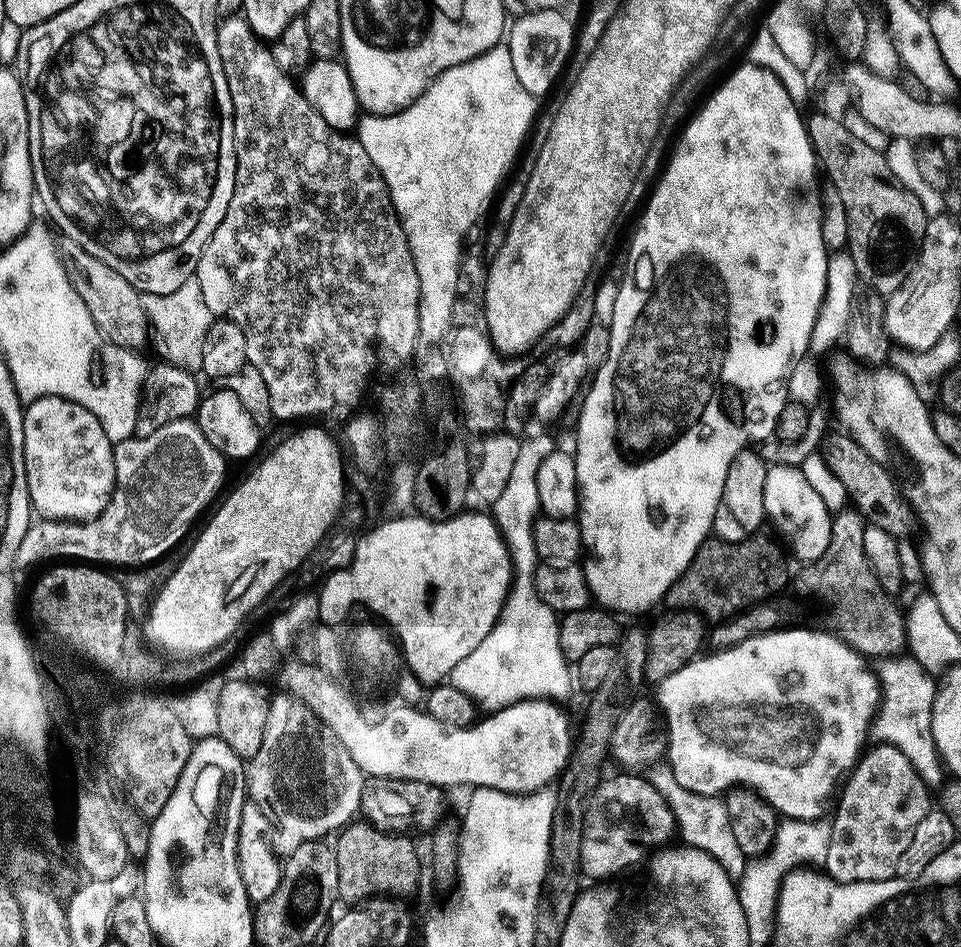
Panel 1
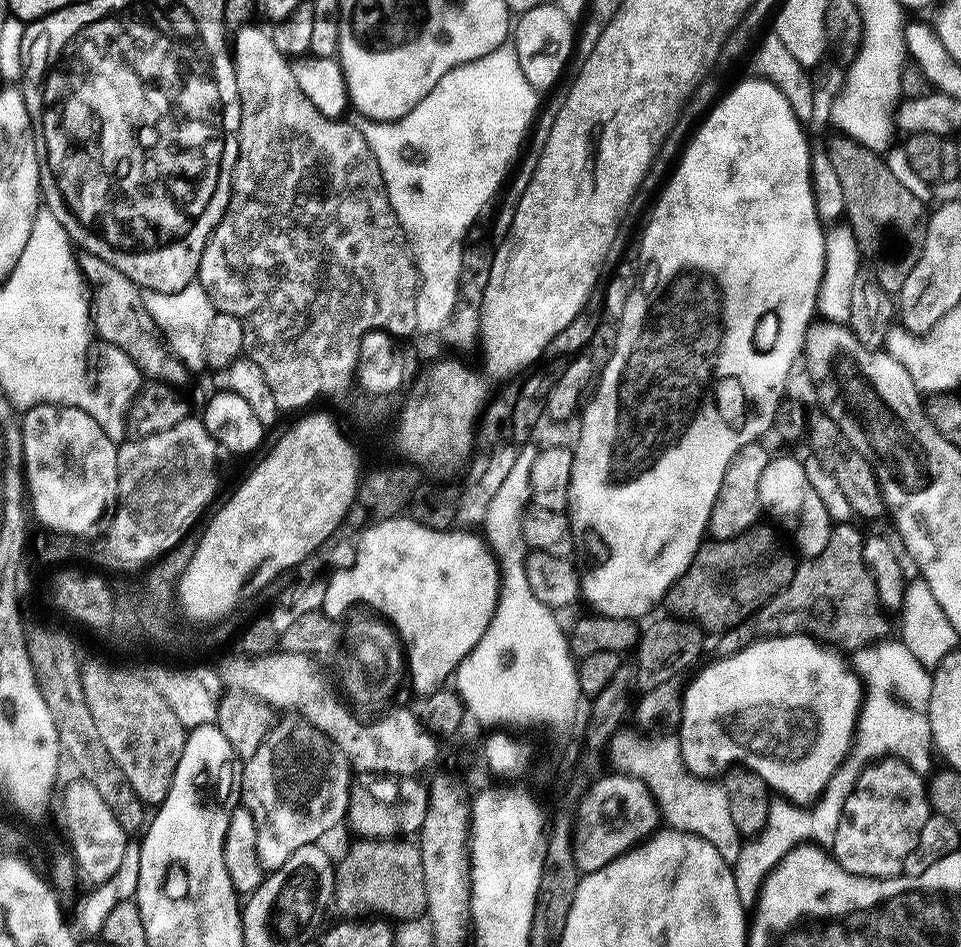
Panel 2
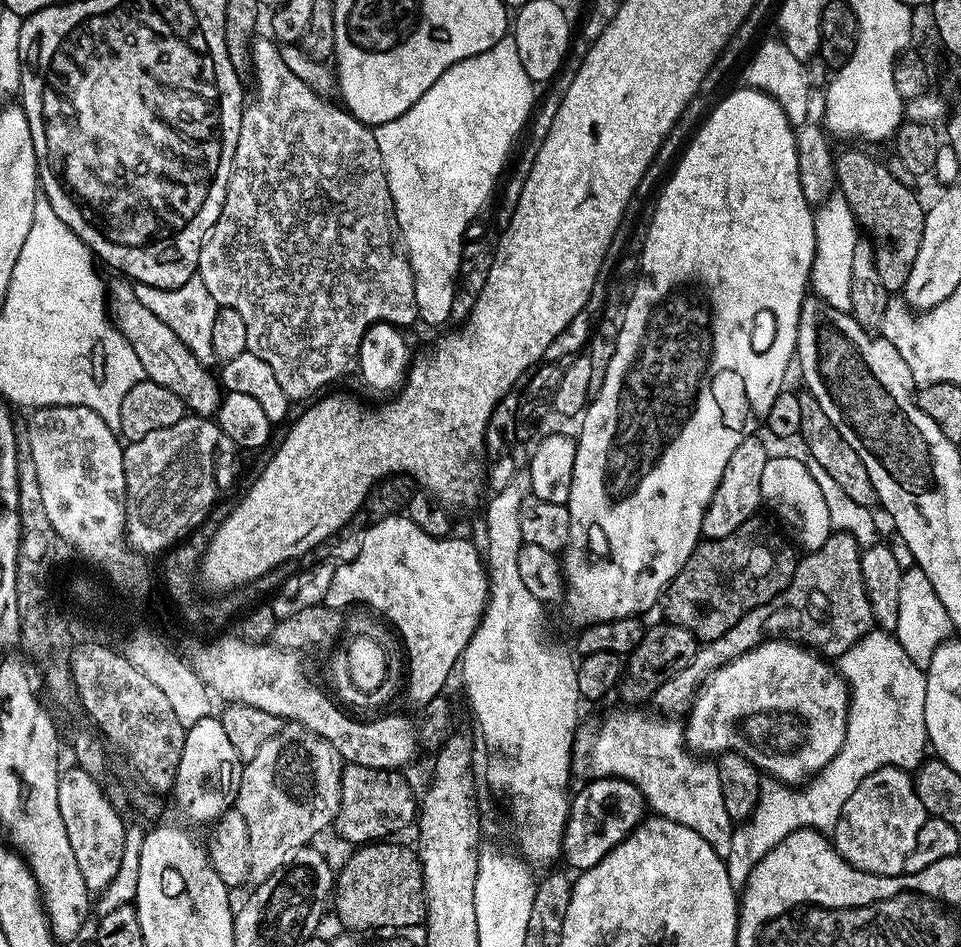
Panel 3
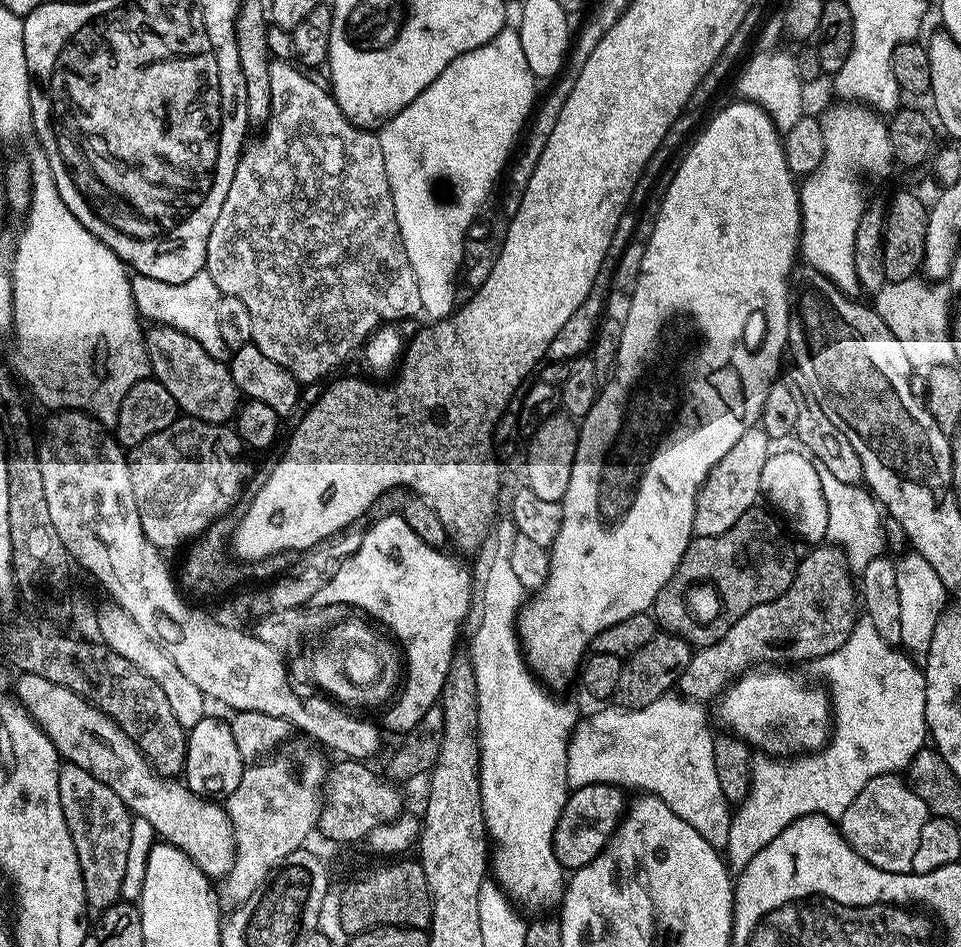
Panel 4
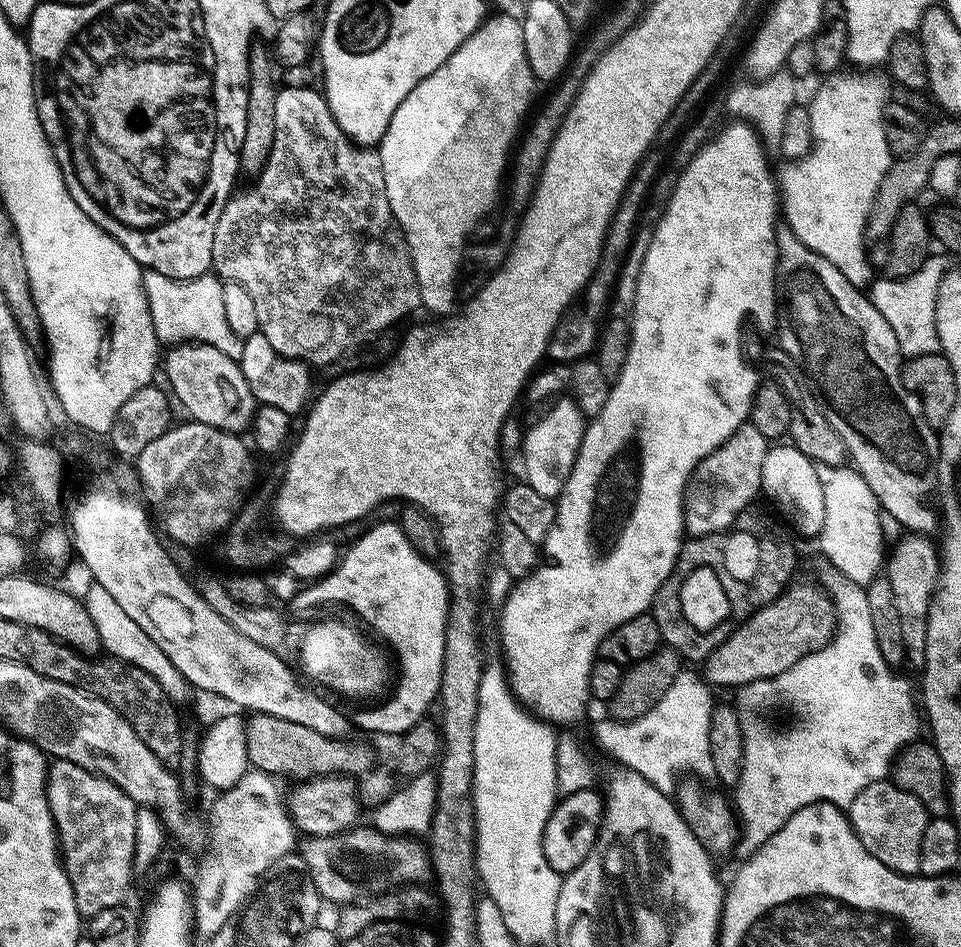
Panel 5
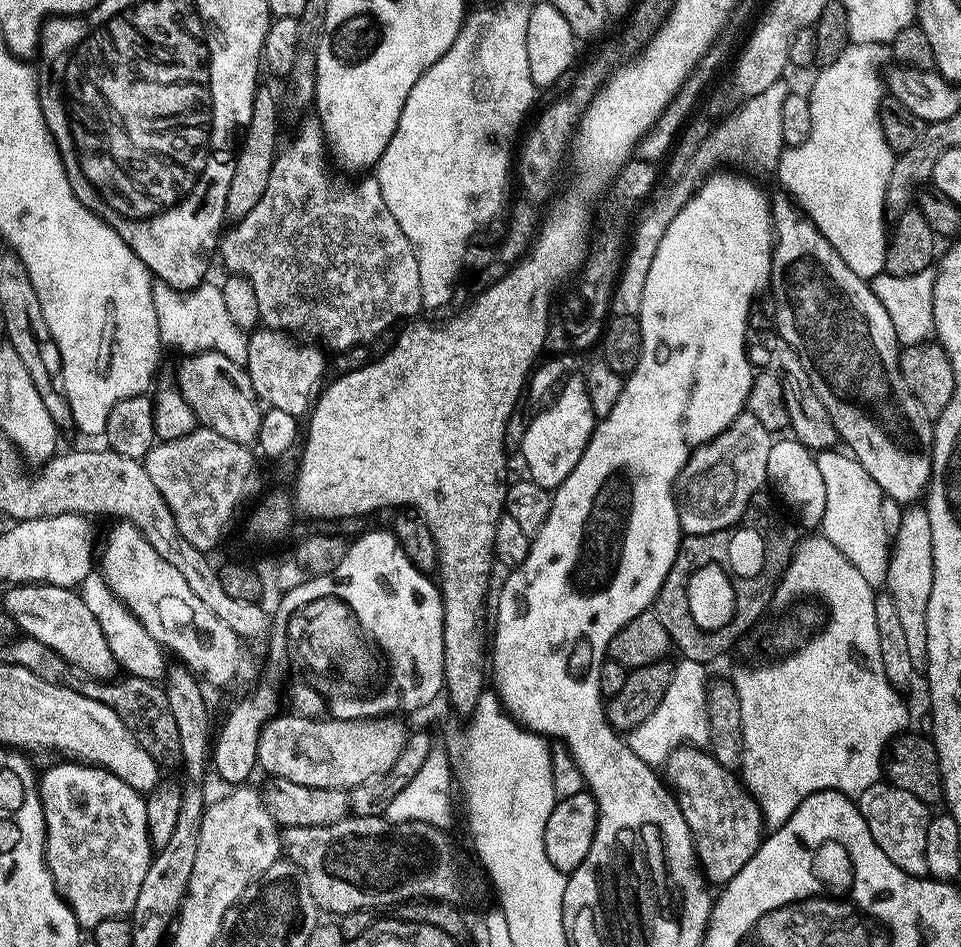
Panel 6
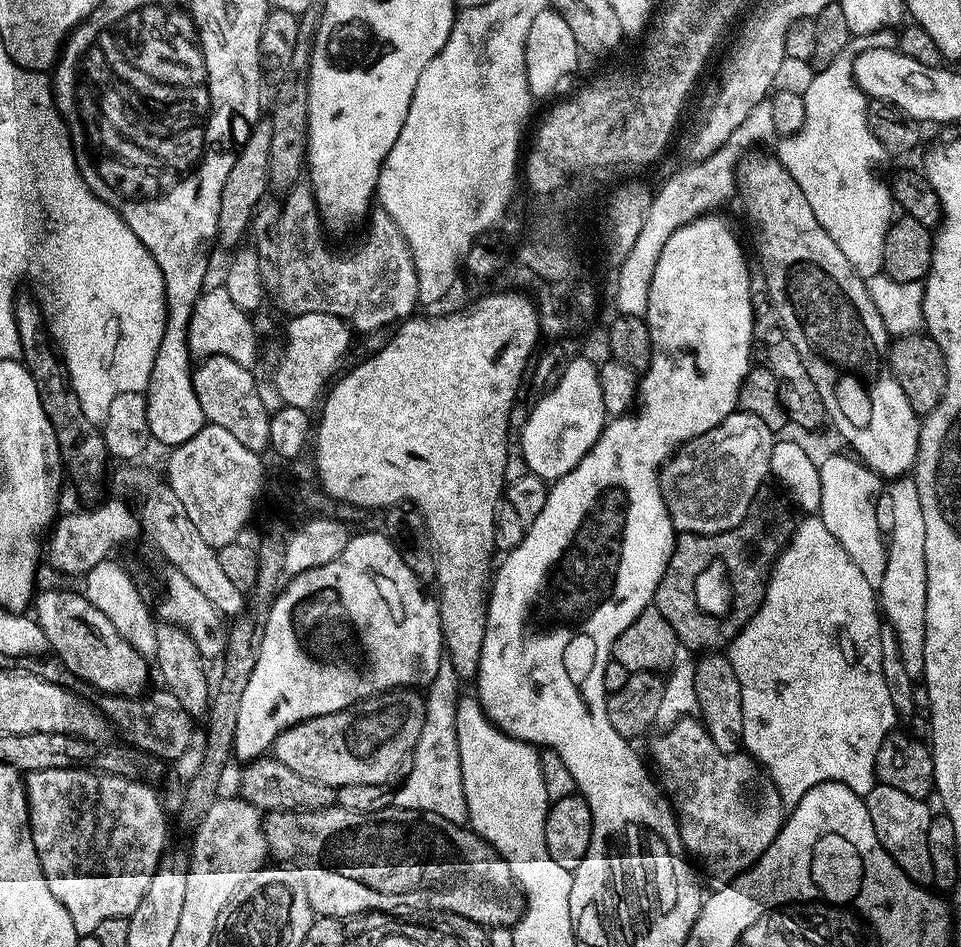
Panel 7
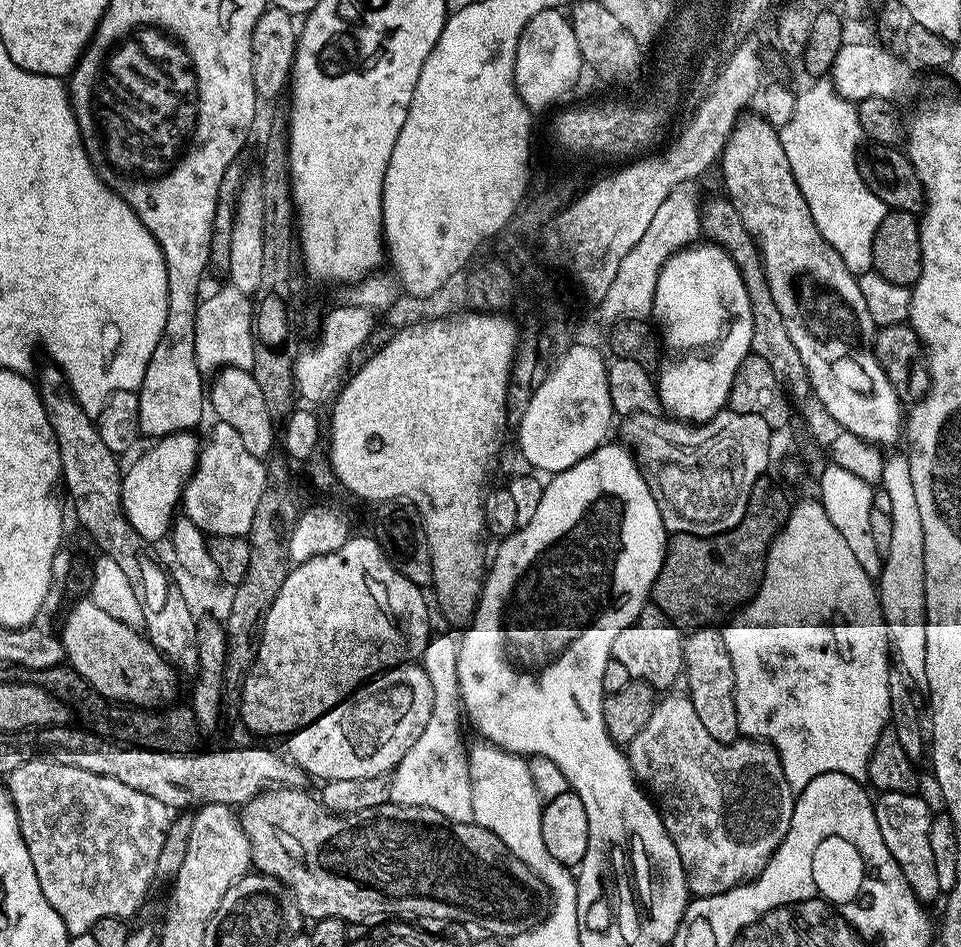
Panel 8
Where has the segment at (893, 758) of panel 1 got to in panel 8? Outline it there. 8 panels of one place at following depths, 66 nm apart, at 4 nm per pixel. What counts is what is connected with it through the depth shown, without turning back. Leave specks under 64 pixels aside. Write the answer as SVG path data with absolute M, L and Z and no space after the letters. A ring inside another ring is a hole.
M880 792L874 800L878 830L882 830L882 842L886 842L886 850L898 862L902 874L906 874L906 882L910 882L910 890L914 890L921 902L941 899L938 886L938 873L934 866L934 850L930 850L930 826L933 809L928 809L926 801L920 794L911 792Z

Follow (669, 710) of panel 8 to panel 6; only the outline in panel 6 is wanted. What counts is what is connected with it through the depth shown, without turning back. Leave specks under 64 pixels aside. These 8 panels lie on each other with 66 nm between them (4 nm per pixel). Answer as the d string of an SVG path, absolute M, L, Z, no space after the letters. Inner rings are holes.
M703 747L676 748L669 754L662 772L682 810L682 818L686 818L699 867L713 885L727 884L750 858L754 858L765 835L764 816L756 799L748 793L733 769L719 764L711 751Z

